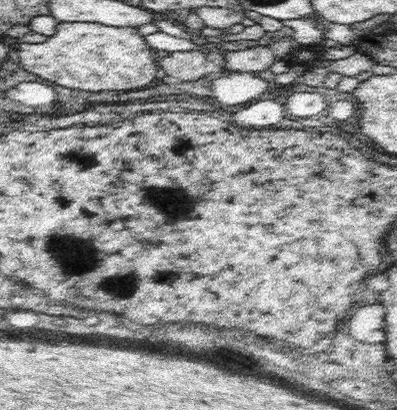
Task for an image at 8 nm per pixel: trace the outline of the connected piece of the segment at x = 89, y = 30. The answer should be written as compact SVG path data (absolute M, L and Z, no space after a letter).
M59 22L52 36L41 43L21 43L17 46L19 64L23 70L37 74L49 82L59 84L64 89L79 89L89 92L125 92L141 89L153 82L159 64L155 61L155 51L145 42L144 36L137 33L137 28L115 28L98 22Z

